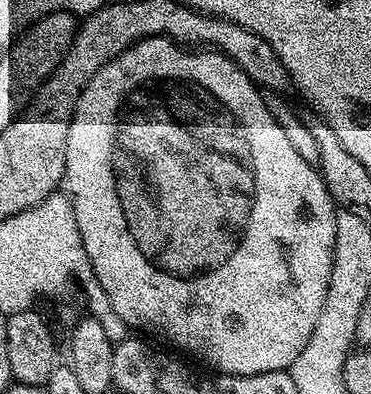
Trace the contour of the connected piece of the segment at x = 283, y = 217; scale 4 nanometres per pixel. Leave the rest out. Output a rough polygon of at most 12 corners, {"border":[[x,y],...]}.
{"border":[[133,43],[65,186],[127,328],[285,371],[336,204],[226,55]]}

